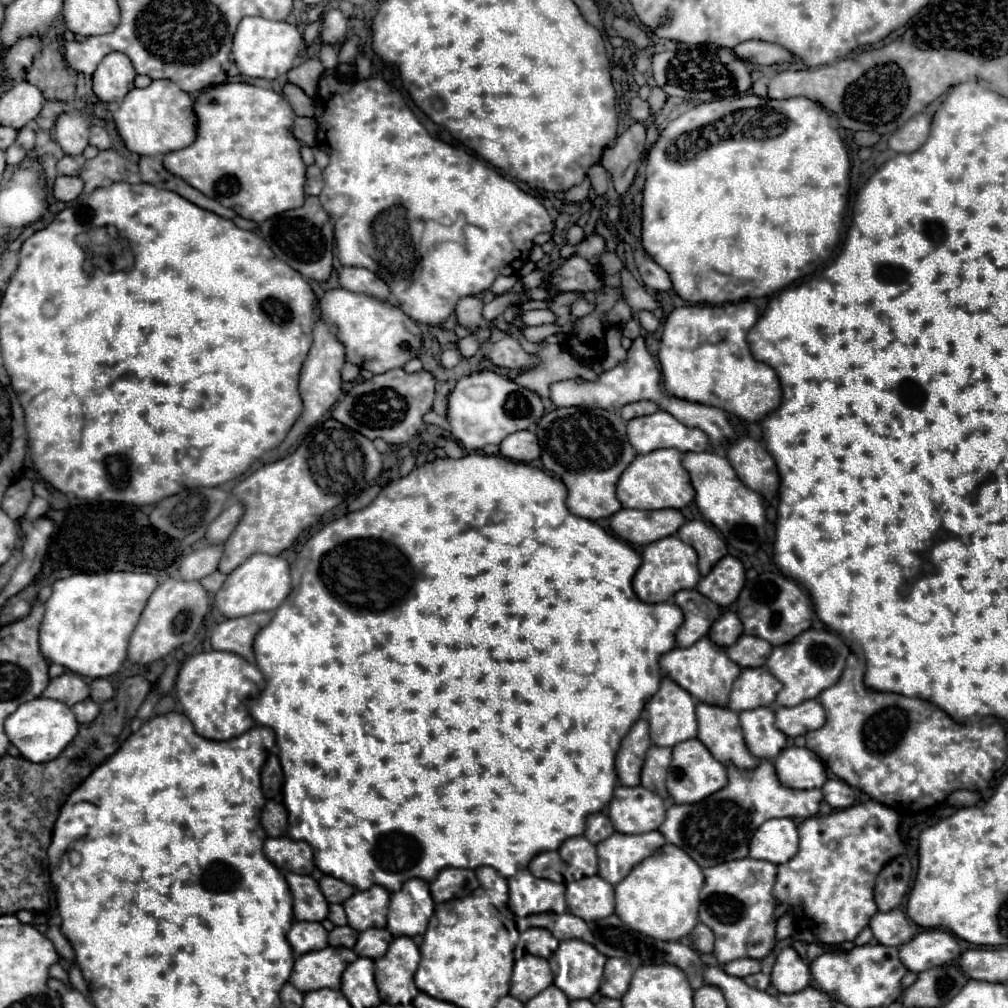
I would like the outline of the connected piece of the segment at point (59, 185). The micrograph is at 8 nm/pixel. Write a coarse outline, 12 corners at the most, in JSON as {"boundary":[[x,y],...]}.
{"boundary":[[58,177],[54,197],[74,201],[84,189],[80,177]]}

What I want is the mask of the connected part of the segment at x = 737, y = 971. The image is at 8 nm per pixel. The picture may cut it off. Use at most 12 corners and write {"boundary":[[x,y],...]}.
{"boundary":[[750,957],[728,961],[722,969],[734,977],[760,971],[760,961]]}

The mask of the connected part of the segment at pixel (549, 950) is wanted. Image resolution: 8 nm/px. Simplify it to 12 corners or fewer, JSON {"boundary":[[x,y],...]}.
{"boundary":[[530,927],[520,933],[520,945],[548,959],[558,939],[548,929]]}

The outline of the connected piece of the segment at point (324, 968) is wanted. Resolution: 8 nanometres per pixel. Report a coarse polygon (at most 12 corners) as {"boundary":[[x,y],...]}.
{"boundary":[[324,947],[296,959],[290,983],[302,993],[340,989],[358,955]]}

